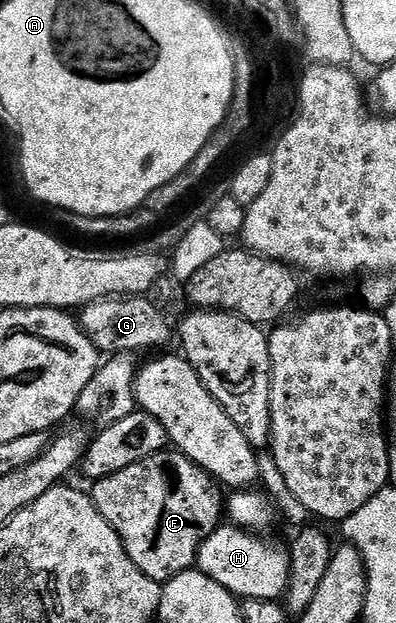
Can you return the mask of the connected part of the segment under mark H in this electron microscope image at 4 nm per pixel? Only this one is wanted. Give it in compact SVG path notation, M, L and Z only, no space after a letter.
M240 526L216 528L203 542L196 567L204 576L219 582L233 596L245 600L280 601L289 586L289 573L293 571L291 552L286 545L284 548L261 536L264 535Z

